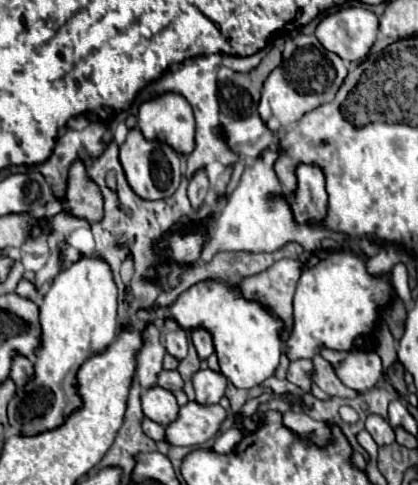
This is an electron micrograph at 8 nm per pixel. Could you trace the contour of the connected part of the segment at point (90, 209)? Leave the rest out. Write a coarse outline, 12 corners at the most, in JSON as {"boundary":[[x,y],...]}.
{"boundary":[[73,161],[63,211],[87,223],[103,219],[103,193]]}

